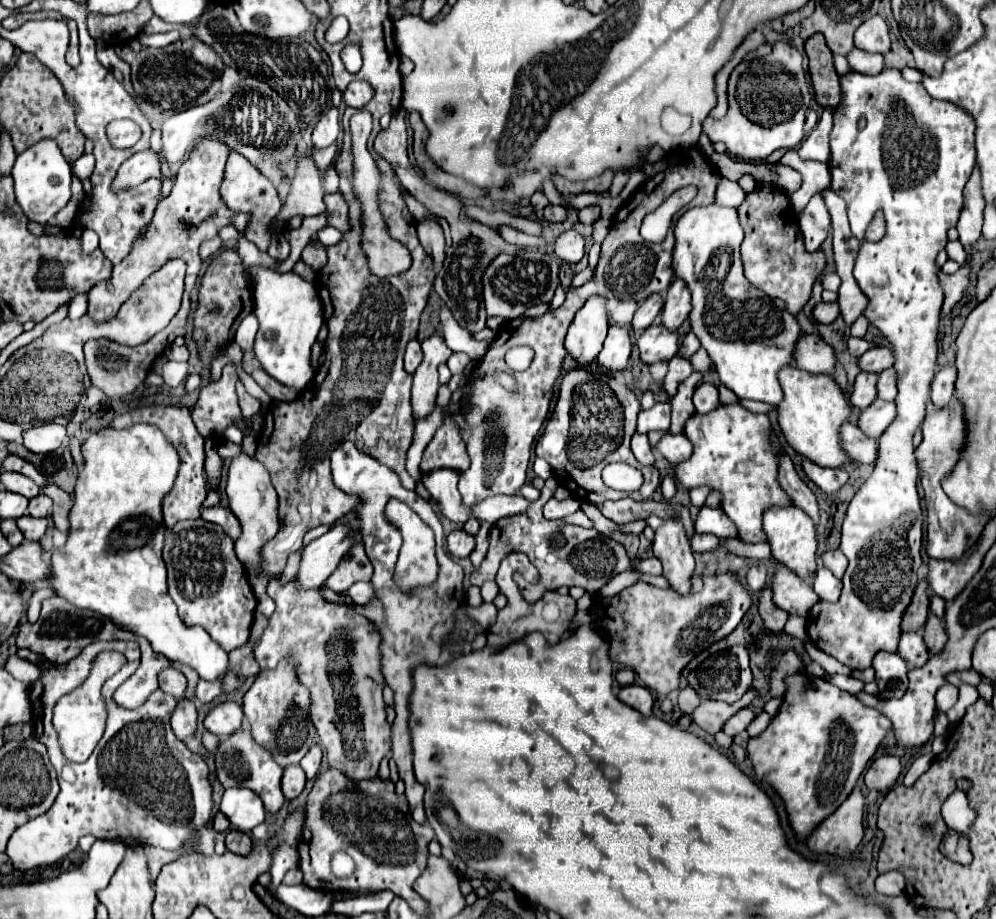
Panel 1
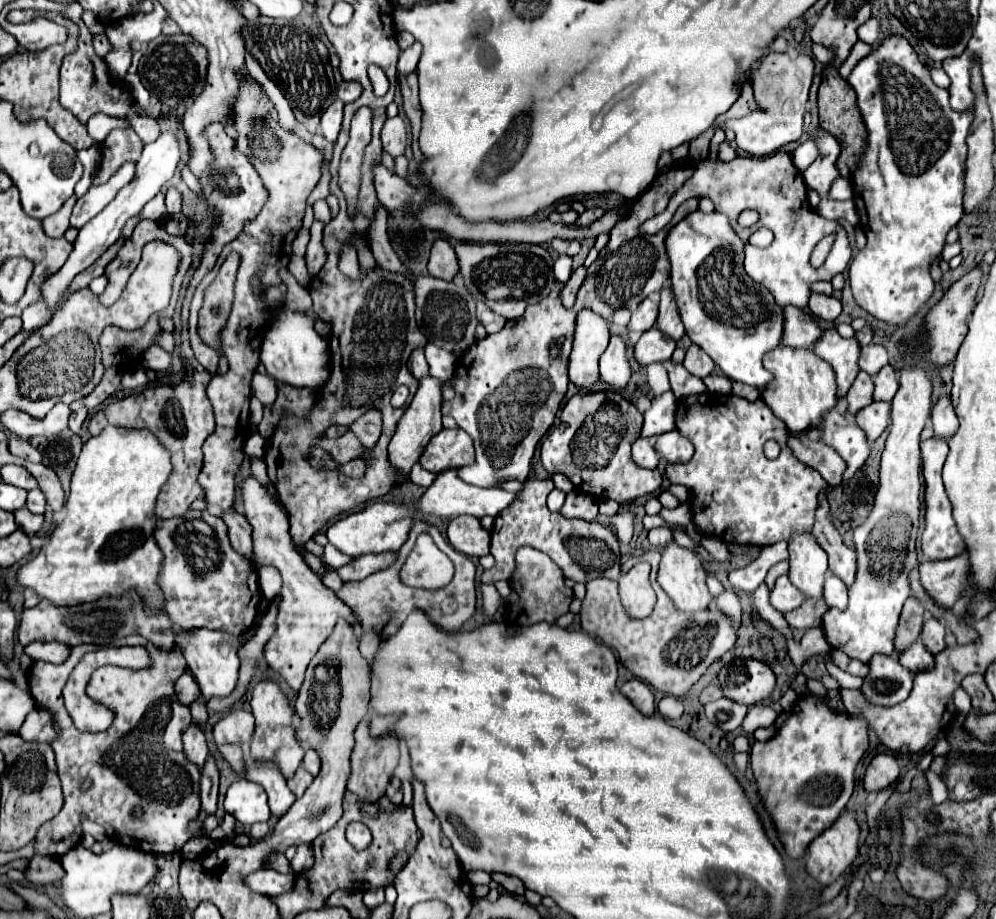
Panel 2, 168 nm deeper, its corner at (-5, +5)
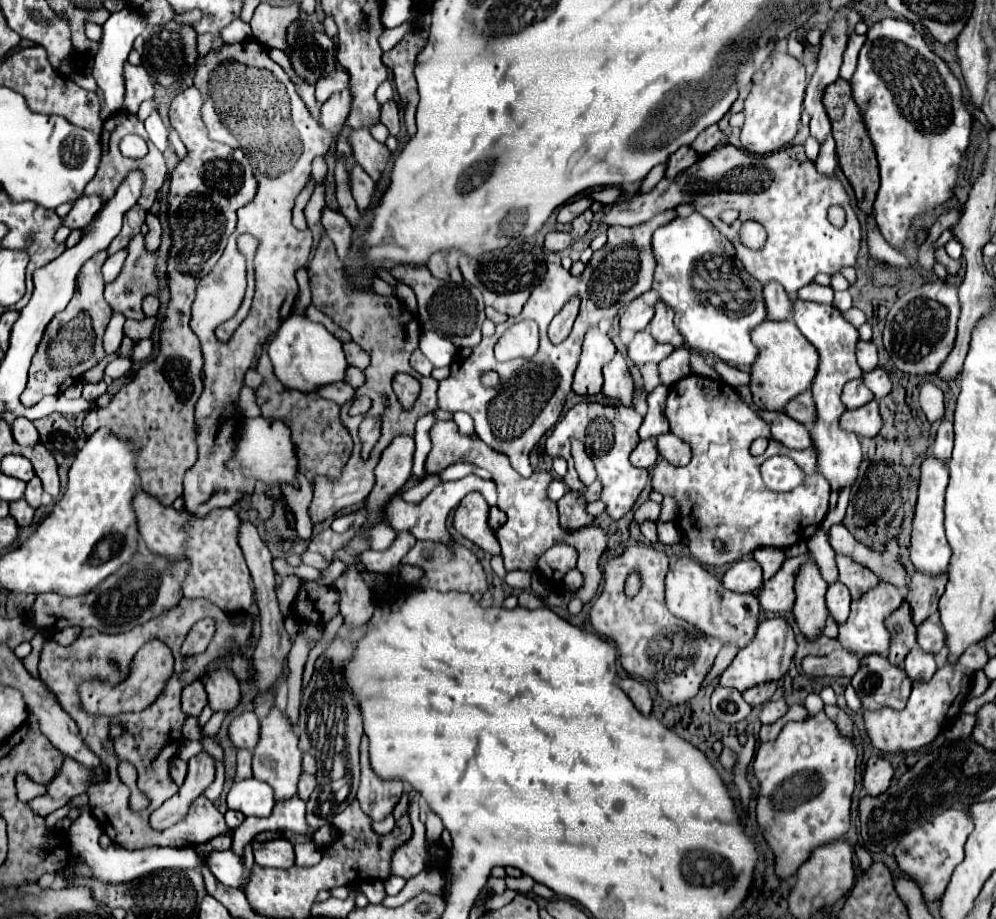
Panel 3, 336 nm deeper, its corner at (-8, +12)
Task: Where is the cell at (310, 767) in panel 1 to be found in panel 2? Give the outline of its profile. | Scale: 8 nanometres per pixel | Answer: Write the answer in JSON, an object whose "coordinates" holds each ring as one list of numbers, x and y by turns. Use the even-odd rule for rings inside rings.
{"coordinates":[[306,750,306,756,304,756,302,764,304,764,304,768,306,768,312,776,316,776,318,770,320,770,320,758,316,756,314,750]]}

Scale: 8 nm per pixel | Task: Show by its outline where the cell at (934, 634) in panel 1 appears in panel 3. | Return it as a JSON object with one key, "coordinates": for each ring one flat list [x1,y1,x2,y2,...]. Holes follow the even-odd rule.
{"coordinates":[[927,619,917,629,917,643,919,647,923,647,923,651,937,653,941,651,941,647,945,647,945,633,937,623]]}

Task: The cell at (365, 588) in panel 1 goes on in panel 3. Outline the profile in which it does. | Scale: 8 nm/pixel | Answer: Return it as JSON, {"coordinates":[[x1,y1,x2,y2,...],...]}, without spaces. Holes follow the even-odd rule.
{"coordinates":[[305,553,303,555,303,563,311,565,311,567,315,567,319,571,325,571,329,567,329,561,323,555,319,555,319,553]]}

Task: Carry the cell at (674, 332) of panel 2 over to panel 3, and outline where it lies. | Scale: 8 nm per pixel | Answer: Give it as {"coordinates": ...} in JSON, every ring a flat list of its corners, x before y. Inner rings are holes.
{"coordinates":[[657,301,657,305,655,305,655,317,649,323,649,329,651,329,651,335,659,343,671,343,673,347,681,347,683,345,683,335,673,325,673,311,663,301]]}

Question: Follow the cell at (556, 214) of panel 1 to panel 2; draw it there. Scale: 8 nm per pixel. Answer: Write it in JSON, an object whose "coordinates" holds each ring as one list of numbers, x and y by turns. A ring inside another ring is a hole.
{"coordinates":[[568,210,568,212,550,212,550,216,548,216,552,222,564,222,564,224,574,224,576,222,576,218,578,218,578,212,574,212,574,210]]}

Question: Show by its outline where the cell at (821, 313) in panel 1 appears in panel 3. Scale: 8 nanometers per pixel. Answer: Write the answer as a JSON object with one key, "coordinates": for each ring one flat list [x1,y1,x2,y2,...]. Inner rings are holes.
{"coordinates":[[809,283,807,287,803,287,803,291,797,293,797,297,805,299,805,301,813,301,813,303,831,305,833,303,833,289,831,287,821,287,817,283]]}

